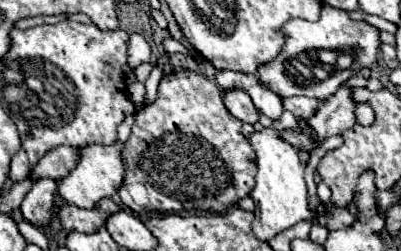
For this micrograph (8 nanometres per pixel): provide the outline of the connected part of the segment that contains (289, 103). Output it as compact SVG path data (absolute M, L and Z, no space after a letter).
M287 97L287 99L283 99L283 107L299 119L311 119L317 113L317 109L321 107L321 103L323 101L315 99L315 97Z

